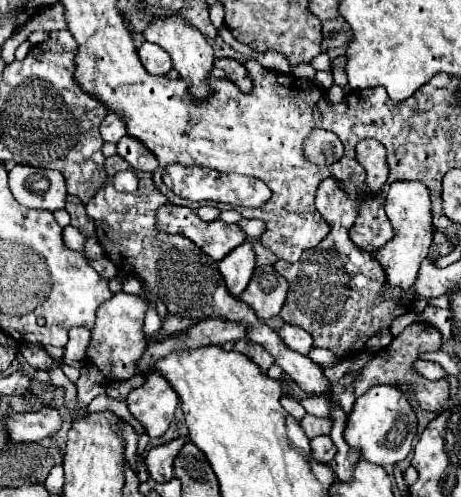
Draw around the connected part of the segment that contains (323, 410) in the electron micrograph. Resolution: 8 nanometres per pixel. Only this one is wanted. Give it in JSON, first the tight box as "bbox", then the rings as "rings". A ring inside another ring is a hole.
{"bbox":[299,397,329,417],"rings":[[[305,397],[299,401],[307,413],[315,417],[327,417],[329,413],[329,399],[327,397]]]}

